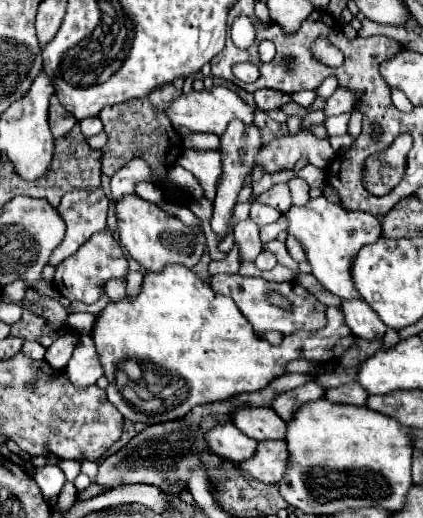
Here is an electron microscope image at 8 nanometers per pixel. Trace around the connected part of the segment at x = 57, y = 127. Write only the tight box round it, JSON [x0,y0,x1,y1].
[49,95,75,139]

